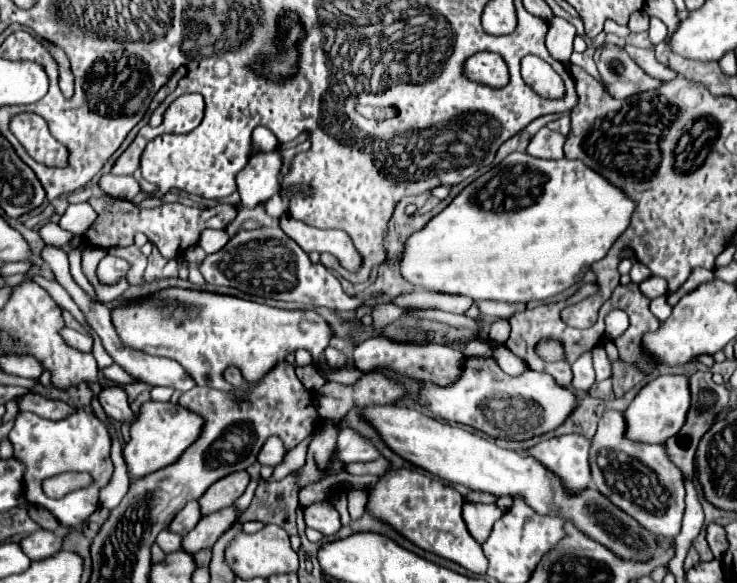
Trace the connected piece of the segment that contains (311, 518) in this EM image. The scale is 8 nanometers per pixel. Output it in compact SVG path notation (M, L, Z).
M318 502L304 508L304 522L306 526L320 530L324 536L332 536L340 530L340 514L330 502Z

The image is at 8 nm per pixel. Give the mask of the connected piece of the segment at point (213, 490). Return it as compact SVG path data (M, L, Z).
M242 470L242 472L232 472L232 474L224 476L222 480L218 480L216 484L212 484L198 500L202 516L208 516L212 512L232 506L234 500L238 496L242 496L248 482L250 482L250 474L246 470Z

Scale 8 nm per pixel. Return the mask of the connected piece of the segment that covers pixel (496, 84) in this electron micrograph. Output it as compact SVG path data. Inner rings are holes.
M478 52L464 64L464 72L470 80L488 84L492 88L502 88L508 82L508 68L498 54Z

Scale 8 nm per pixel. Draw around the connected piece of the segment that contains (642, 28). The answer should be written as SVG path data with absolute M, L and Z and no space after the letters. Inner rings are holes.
M642 10L640 12L634 12L634 16L630 16L628 28L632 32L646 32L648 30L648 14L644 14Z

